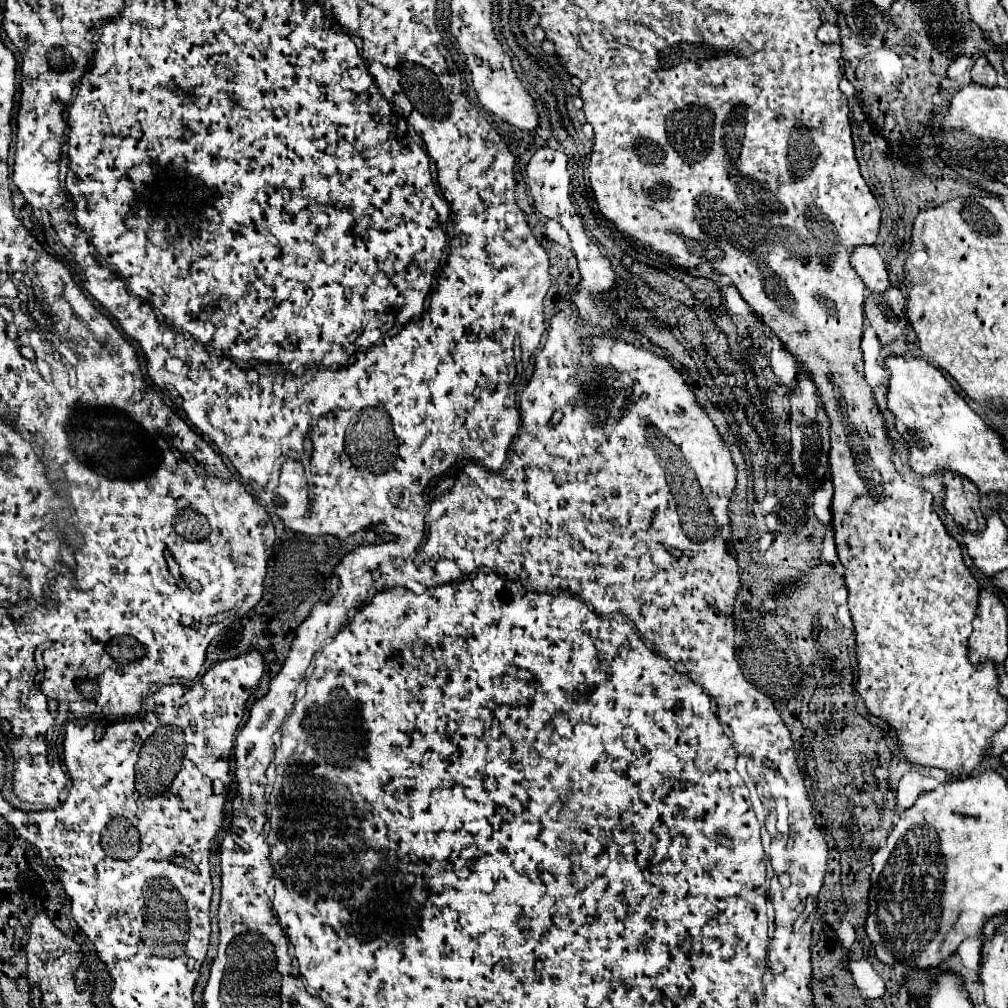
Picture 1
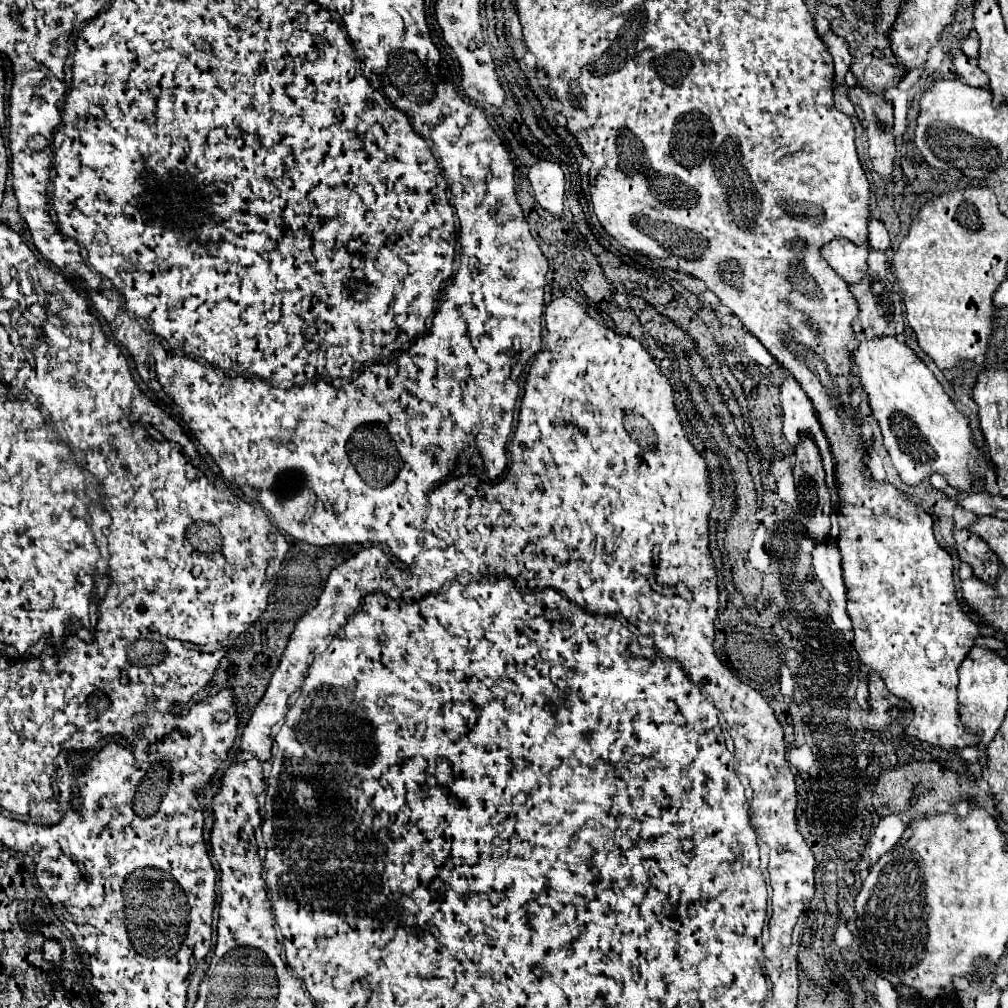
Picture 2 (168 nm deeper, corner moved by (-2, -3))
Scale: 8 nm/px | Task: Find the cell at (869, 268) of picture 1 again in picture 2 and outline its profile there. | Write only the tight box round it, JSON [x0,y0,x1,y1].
[821,239,867,283]

